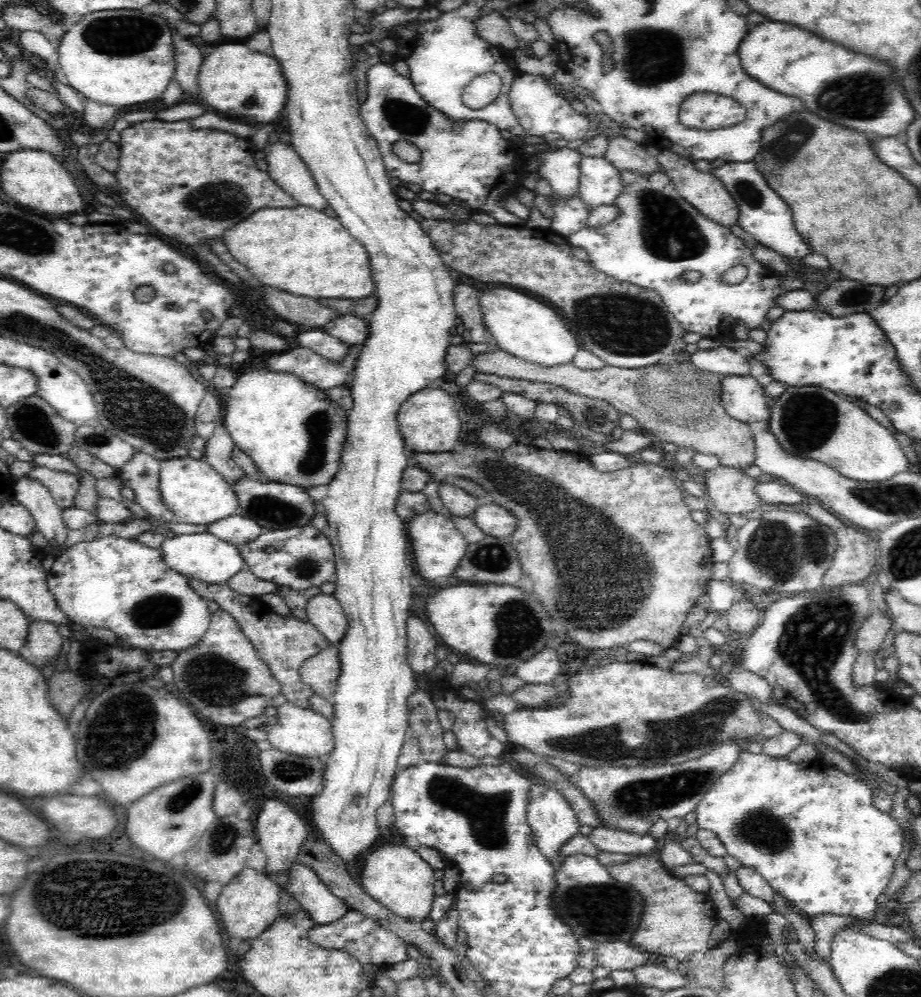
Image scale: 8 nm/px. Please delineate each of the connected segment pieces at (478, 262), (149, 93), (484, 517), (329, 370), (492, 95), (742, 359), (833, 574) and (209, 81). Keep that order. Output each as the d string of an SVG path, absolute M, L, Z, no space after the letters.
M470 218L467 222L425 219L421 223L424 233L432 241L446 267L455 269L463 275L492 282L496 286L522 288L526 292L538 294L546 304L552 304L562 316L566 326L572 330L582 349L599 356L608 366L616 368L642 368L660 362L675 353L682 338L687 334L685 328L674 318L662 297L654 290L624 284L603 274L590 262L581 262L572 253L572 246L566 237L556 235L549 229L532 229L525 226L506 227L505 225L483 226Z
M107 10L85 15L57 42L58 77L98 104L134 106L160 98L175 76L172 22L141 10Z
M490 500L479 502L472 519L484 534L496 538L510 537L520 523L509 509Z
M362 346L350 347L341 361L331 361L312 350L299 347L290 352L268 355L265 368L278 373L293 373L316 388L330 390L348 386L346 380L356 366Z
M496 73L474 77L462 93L463 103L471 109L480 110L494 102L501 92L501 78Z
M721 345L712 350L697 350L694 354L686 357L696 367L712 374L720 376L748 376L750 365L743 352L736 352Z
M802 502L802 504L798 504L798 506L792 506L791 504L763 503L760 509L762 511L766 511L770 508L778 508L790 511L801 509L837 533L838 548L837 551L834 552L832 566L830 566L830 569L825 572L826 578L822 579L822 587L840 586L840 584L848 584L848 582L850 582L850 584L862 583L861 580L864 580L864 578L868 578L868 576L870 576L870 572L872 572L872 568L874 568L874 564L876 564L877 543L873 536L858 532L856 529L850 527L849 524L842 524L842 522L840 522L836 516L832 516L832 514L830 514L830 512L826 512L822 506L818 506L818 504L812 504L812 502L806 502L806 504L803 504Z
M244 41L217 45L204 57L197 78L200 86L198 98L234 122L268 124L278 118L286 104L287 82L277 59L272 54L250 50Z

